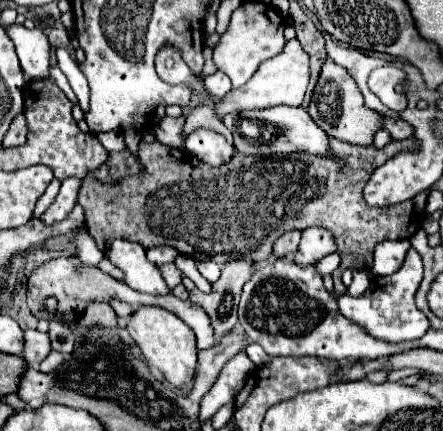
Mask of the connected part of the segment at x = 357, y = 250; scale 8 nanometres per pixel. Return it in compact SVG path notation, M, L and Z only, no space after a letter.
M330 138L330 148L336 156L346 160L344 170L338 168L338 162L332 158L320 158L310 154L274 154L274 156L246 156L236 154L234 160L226 166L212 168L186 152L184 148L168 148L156 140L156 162L146 162L146 172L140 176L124 178L116 184L100 184L94 174L88 174L82 180L78 204L86 212L86 224L96 240L98 248L108 254L110 244L116 238L128 238L142 244L146 250L154 246L172 246L182 256L190 256L194 260L228 260L228 258L244 258L250 262L266 260L272 254L272 244L278 236L290 230L306 230L310 226L328 228L338 244L338 252L342 258L340 268L332 274L334 276L334 292L344 294L346 286L342 284L340 276L346 268L352 270L370 270L372 268L372 254L374 246L384 240L402 240L416 234L422 226L422 212L426 208L426 194L414 196L414 200L388 206L388 208L370 208L362 196L362 188L370 178L374 168L382 166L386 160L404 152L406 148L416 148L418 142L414 138L396 142L392 140L384 148L374 146L352 146Z

